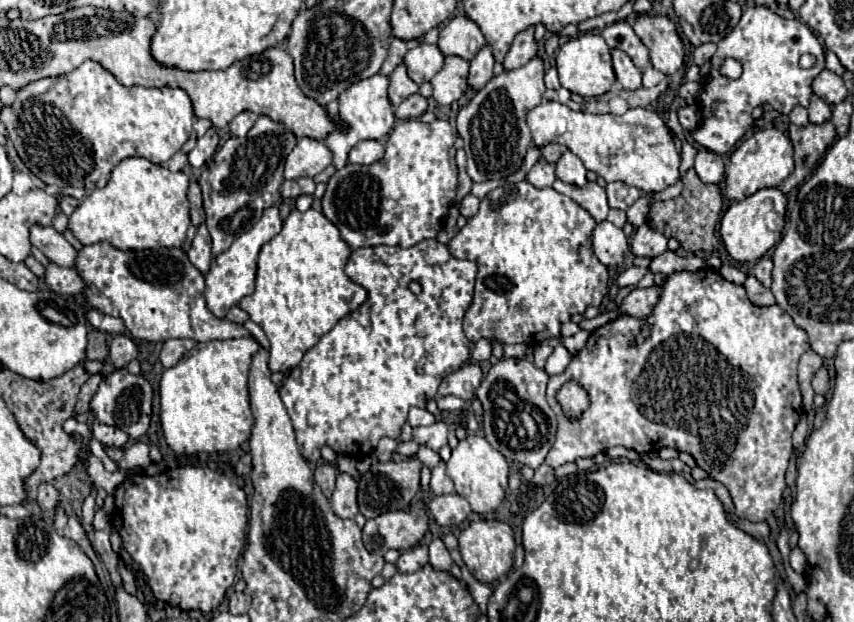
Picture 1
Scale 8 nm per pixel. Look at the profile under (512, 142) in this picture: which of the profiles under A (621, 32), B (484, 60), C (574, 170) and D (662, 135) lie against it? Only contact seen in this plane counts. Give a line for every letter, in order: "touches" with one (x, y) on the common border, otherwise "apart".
A: apart
B: touches (484, 85)
C: apart
D: touches (526, 121)

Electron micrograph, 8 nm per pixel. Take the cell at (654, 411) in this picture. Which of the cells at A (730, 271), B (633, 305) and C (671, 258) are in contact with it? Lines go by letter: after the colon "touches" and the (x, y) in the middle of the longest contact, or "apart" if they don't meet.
A: touches (727, 279)
B: touches (657, 300)
C: touches (686, 270)

